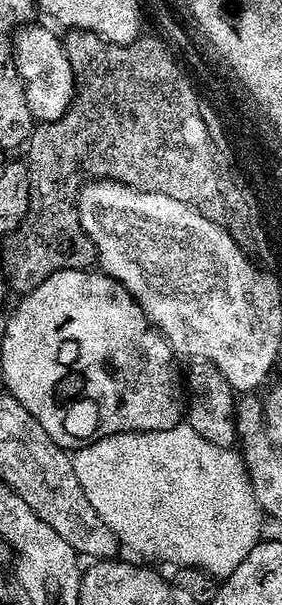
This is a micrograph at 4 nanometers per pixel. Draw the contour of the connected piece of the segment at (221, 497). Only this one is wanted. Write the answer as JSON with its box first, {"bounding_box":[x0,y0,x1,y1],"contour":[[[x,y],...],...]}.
{"bounding_box":[72,423,264,579],"contour":[[[188,423],[164,431],[99,437],[83,444],[72,460],[82,493],[96,515],[100,515],[125,548],[127,545],[134,553],[146,553],[147,562],[167,561],[170,565],[183,565],[186,571],[203,569],[217,579],[224,579],[259,543],[264,515],[255,498],[243,454],[229,446],[208,443],[208,439]]]}

